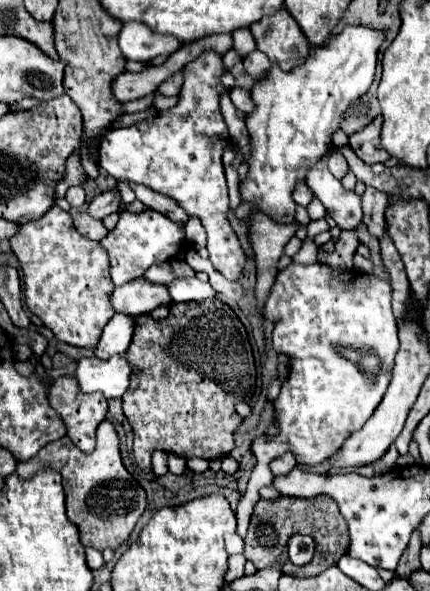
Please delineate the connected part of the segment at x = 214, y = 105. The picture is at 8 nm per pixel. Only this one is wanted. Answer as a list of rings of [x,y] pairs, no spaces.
[[[203,51],[195,61],[187,63],[183,69],[183,87],[179,93],[179,101],[175,107],[167,111],[159,111],[157,117],[153,119],[143,119],[137,121],[129,127],[121,129],[111,129],[101,145],[99,145],[99,167],[105,169],[111,177],[117,181],[127,181],[127,183],[141,183],[147,185],[149,189],[173,197],[189,217],[197,217],[207,231],[207,251],[209,259],[215,265],[215,269],[225,275],[231,281],[237,281],[239,275],[243,273],[245,267],[245,255],[239,245],[237,235],[233,233],[229,221],[227,221],[227,181],[225,181],[225,171],[223,171],[223,151],[229,149],[229,131],[221,115],[221,95],[227,93],[227,87],[221,83],[221,75],[225,73],[223,65],[223,55],[217,51]]]

